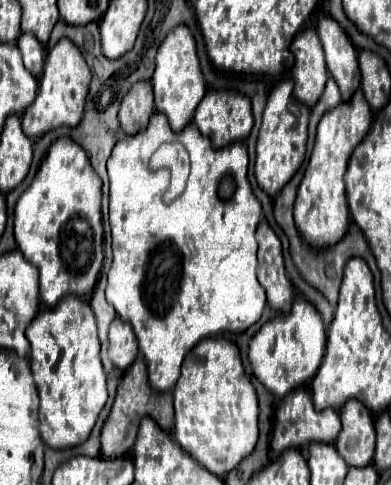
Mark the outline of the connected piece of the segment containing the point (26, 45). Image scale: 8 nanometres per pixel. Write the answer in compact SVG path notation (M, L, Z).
M21 33L19 35L17 47L19 47L21 55L23 55L25 67L35 77L39 77L41 71L43 71L43 63L45 63L45 47L37 39L33 39L33 35L29 35L29 33Z

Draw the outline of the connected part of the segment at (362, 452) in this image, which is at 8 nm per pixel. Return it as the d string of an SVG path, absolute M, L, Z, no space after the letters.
M349 399L345 407L339 411L341 415L341 435L337 437L339 455L355 467L365 467L371 463L375 453L375 427L371 411L357 403L357 399Z

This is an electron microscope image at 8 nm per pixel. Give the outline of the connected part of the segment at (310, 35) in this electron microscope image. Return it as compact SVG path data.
M305 29L293 39L293 55L293 93L303 103L313 105L321 97L327 81L325 55L315 29Z

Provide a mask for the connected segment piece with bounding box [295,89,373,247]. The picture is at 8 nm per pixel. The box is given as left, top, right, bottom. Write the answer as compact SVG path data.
M357 89L347 101L341 101L337 107L329 109L317 125L313 153L307 165L307 173L303 175L303 181L297 189L297 201L295 201L297 229L311 245L317 247L333 245L341 239L341 235L345 235L345 229L349 227L349 209L347 209L343 175L347 169L349 155L369 131L371 117L373 117L371 107L369 103L365 103L361 89Z

